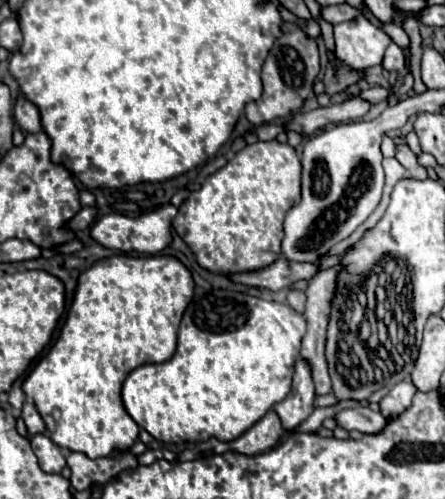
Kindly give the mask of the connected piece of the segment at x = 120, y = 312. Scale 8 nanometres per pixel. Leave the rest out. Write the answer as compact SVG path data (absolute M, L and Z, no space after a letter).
M113 255L97 261L79 275L73 303L55 345L23 381L25 395L35 401L37 411L47 429L53 431L53 441L59 447L97 459L107 457L113 449L127 449L137 441L139 427L123 407L121 385L133 369L147 363L165 363L173 357L181 315L193 299L193 289L191 271L173 255Z

